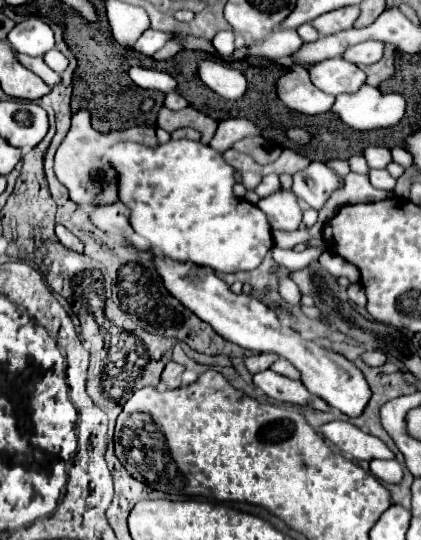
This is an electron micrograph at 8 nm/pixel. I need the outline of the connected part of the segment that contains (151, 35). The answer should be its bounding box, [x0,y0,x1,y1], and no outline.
[134,28,170,56]

